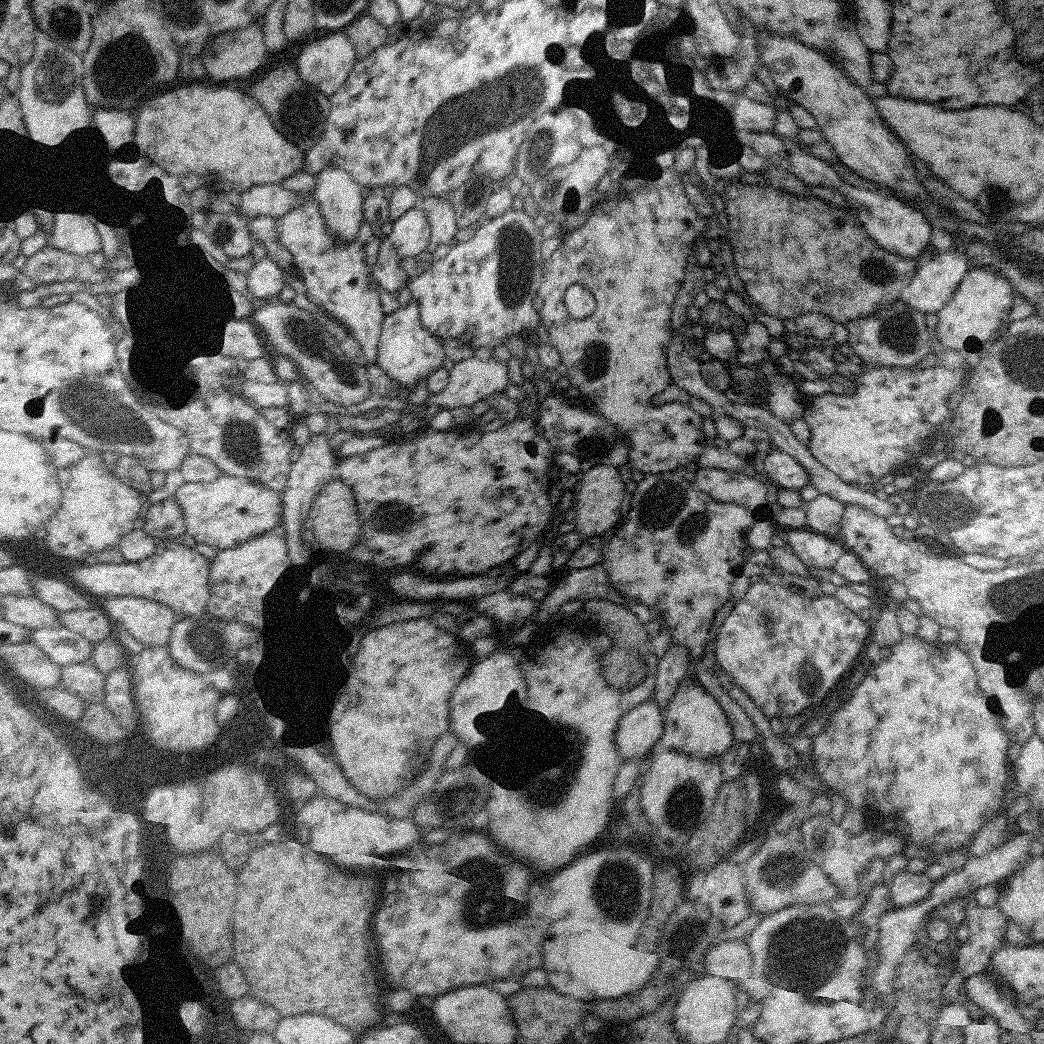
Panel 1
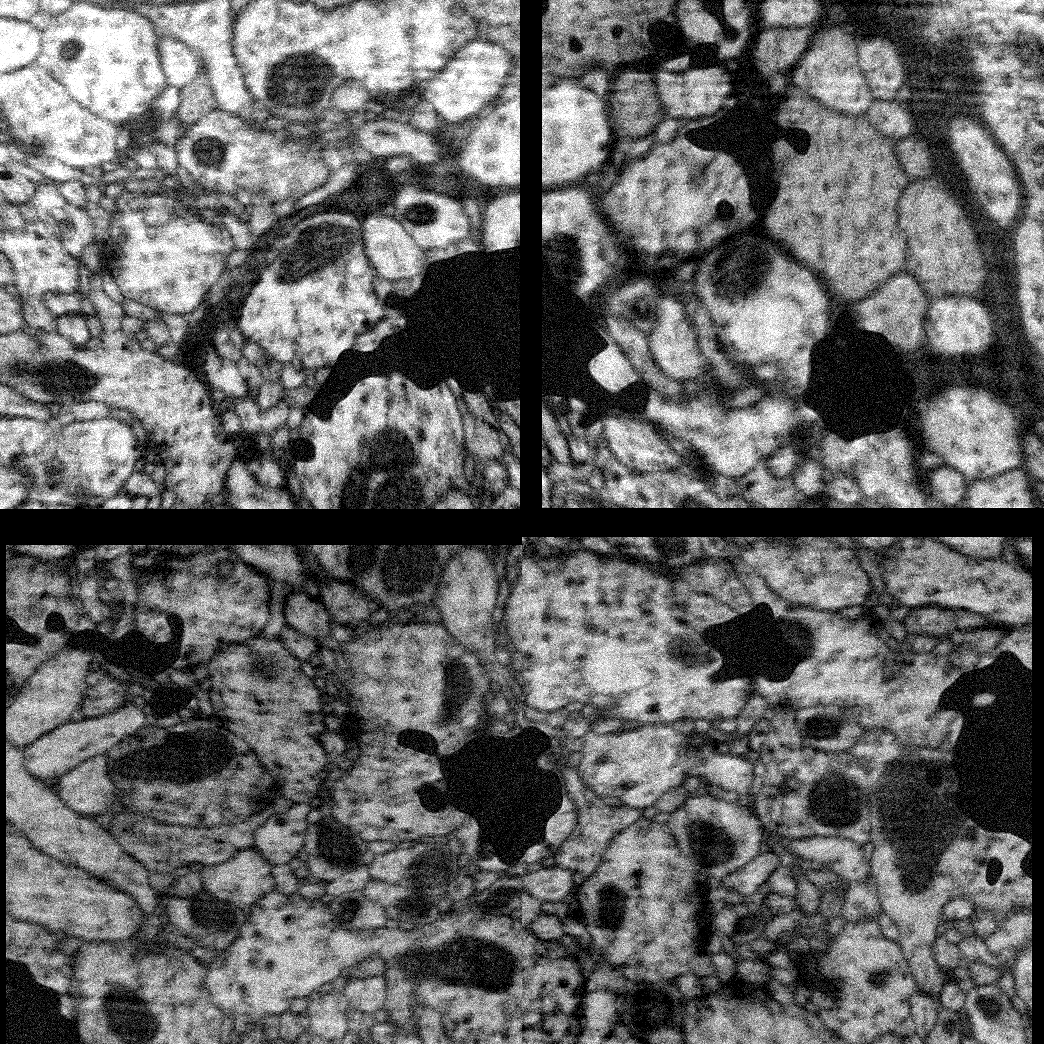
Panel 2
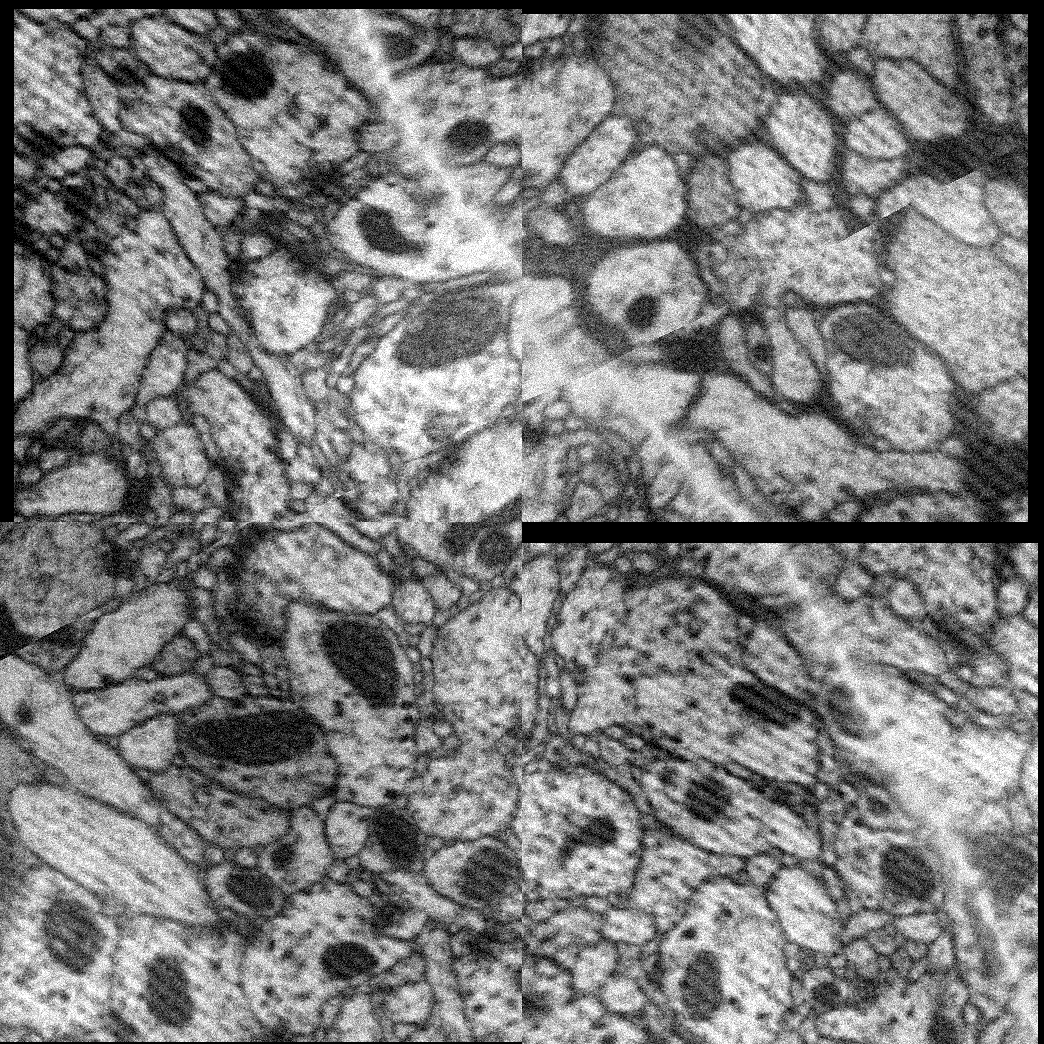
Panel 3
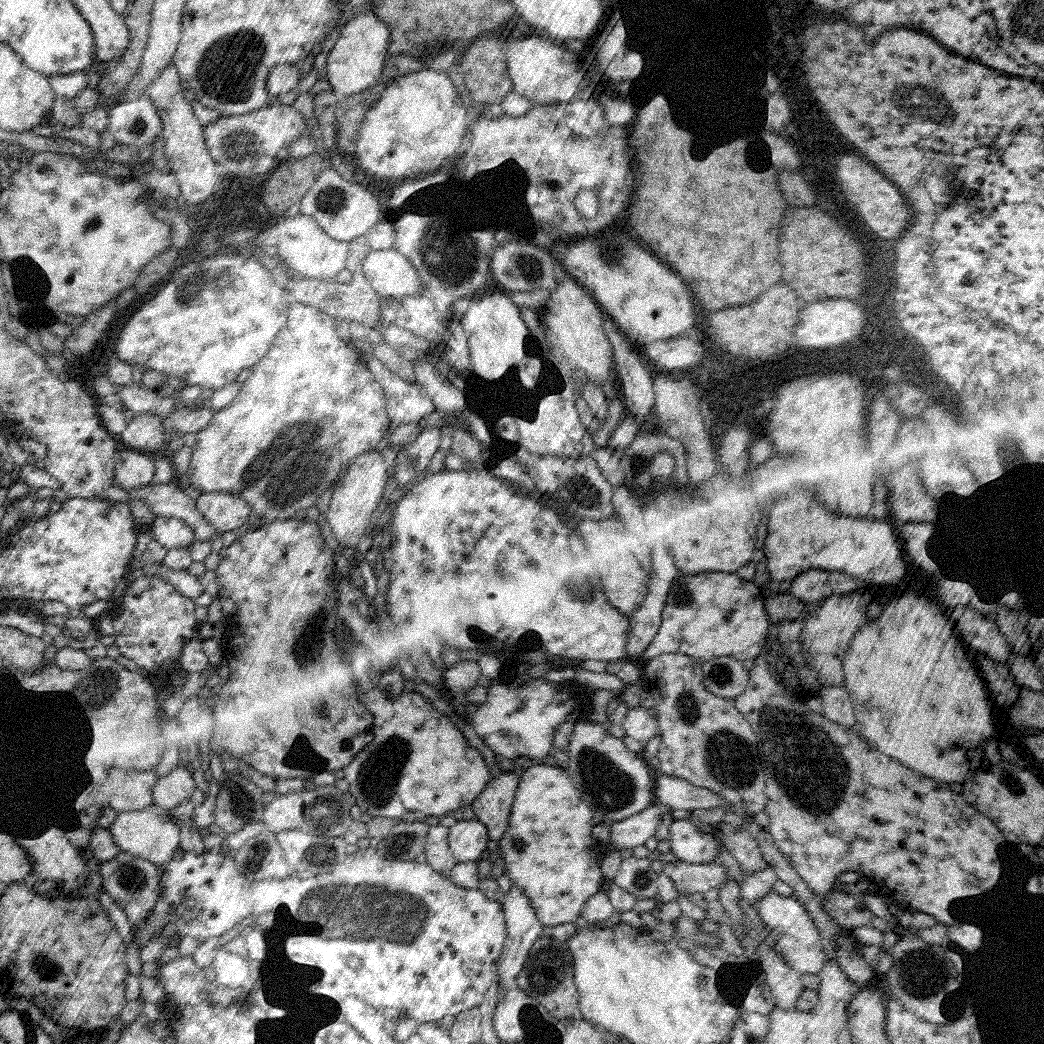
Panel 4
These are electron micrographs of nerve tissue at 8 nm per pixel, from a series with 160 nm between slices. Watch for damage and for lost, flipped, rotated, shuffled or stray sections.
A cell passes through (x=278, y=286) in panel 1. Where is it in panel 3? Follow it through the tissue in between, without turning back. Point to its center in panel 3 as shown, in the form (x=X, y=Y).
(x=857, y=927)

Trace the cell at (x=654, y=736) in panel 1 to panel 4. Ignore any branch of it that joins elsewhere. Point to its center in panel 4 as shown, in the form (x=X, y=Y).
(x=390, y=273)

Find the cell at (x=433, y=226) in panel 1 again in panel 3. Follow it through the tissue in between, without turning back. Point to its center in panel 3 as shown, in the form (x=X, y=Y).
(x=597, y=963)

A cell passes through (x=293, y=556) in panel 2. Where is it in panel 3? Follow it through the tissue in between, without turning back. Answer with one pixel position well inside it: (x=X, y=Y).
(x=332, y=516)

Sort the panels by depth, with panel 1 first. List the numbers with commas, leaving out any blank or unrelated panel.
1, 4, 2, 3

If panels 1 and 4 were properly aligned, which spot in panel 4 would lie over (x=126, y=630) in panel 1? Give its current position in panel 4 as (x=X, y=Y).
(x=856, y=481)

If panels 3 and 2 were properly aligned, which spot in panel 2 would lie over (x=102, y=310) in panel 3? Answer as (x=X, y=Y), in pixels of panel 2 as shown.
(x=4, y=311)

